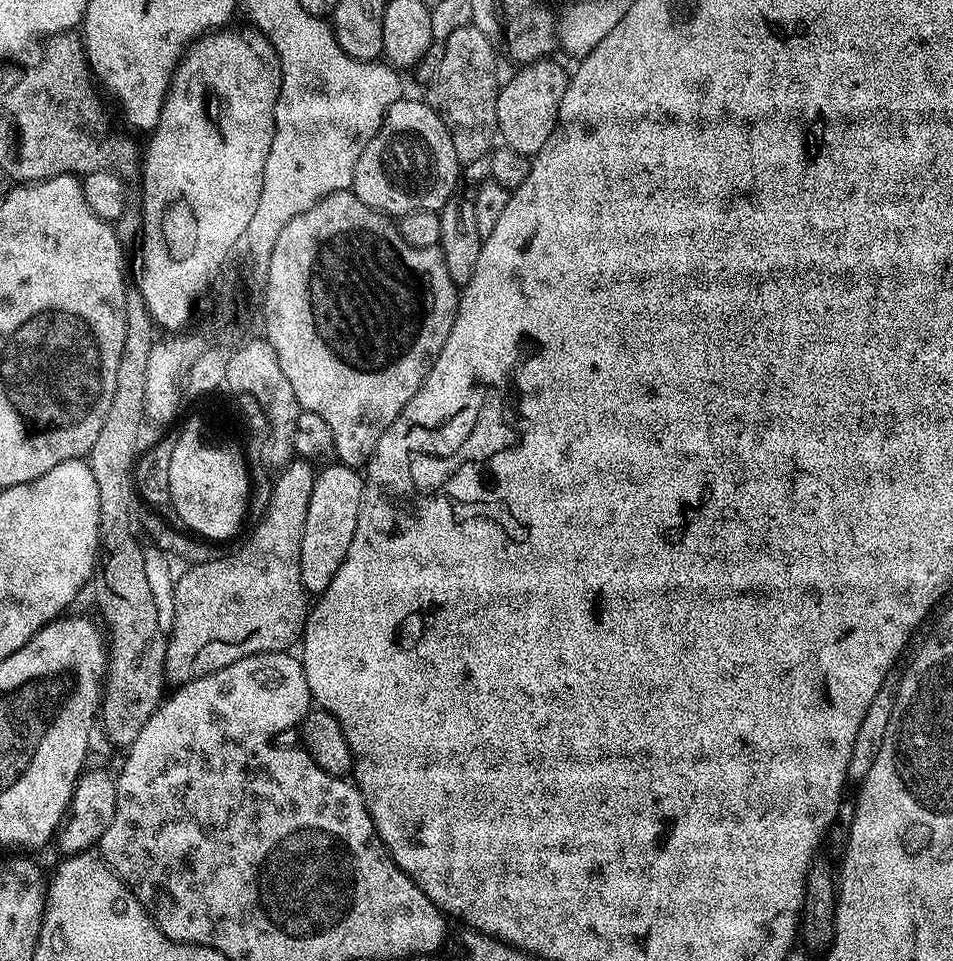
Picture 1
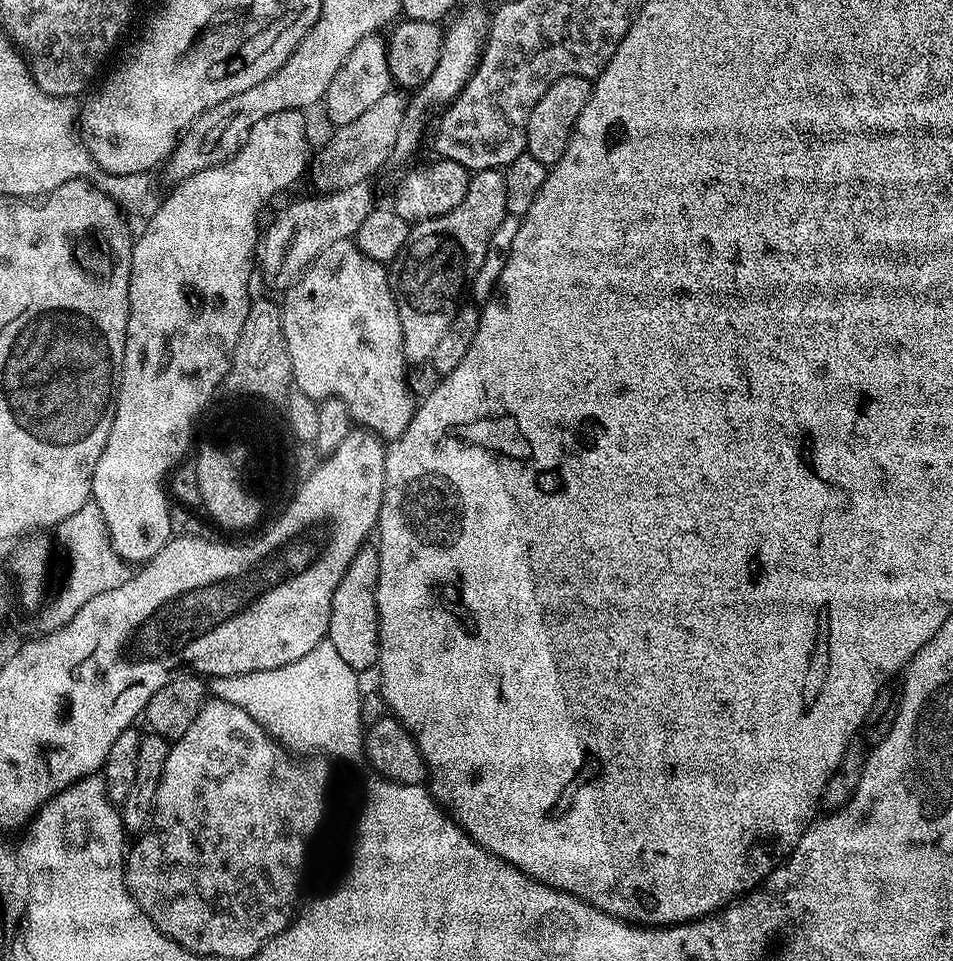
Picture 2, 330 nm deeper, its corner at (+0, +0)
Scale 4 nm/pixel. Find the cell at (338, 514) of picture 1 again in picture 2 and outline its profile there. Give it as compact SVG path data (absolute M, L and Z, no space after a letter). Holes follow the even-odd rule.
M369 542L354 556L354 562L342 574L338 590L334 590L334 602L330 602L330 622L326 639L338 650L338 655L346 661L346 666L358 674L367 668L375 669L380 659L380 615L376 591L378 590L378 562L380 549Z

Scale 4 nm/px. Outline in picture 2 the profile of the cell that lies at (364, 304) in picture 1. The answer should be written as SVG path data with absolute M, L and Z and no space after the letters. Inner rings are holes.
M349 238L334 242L330 246L326 246L326 250L318 253L311 266L300 276L300 281L293 288L288 289L282 300L282 311L284 313L284 337L290 354L290 366L292 367L295 387L302 394L306 394L311 400L317 402L325 400L328 396L342 398L346 402L348 413L352 415L353 421L360 423L361 420L364 423L361 425L379 434L385 441L397 440L406 430L406 426L410 426L410 418L416 412L418 400L417 397L412 397L412 392L408 389L408 380L404 377L406 361L404 358L404 343L402 342L402 322L398 322L398 310L388 285L387 267L379 264L374 258L366 258L366 254L362 254L362 250L358 250L355 239Z

